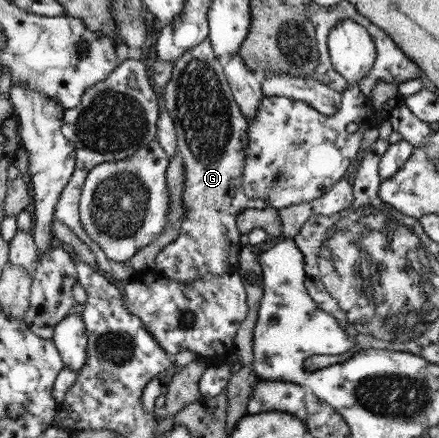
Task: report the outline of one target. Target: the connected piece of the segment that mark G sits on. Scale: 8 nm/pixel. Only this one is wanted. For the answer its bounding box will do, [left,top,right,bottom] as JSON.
[155,39,269,284]

